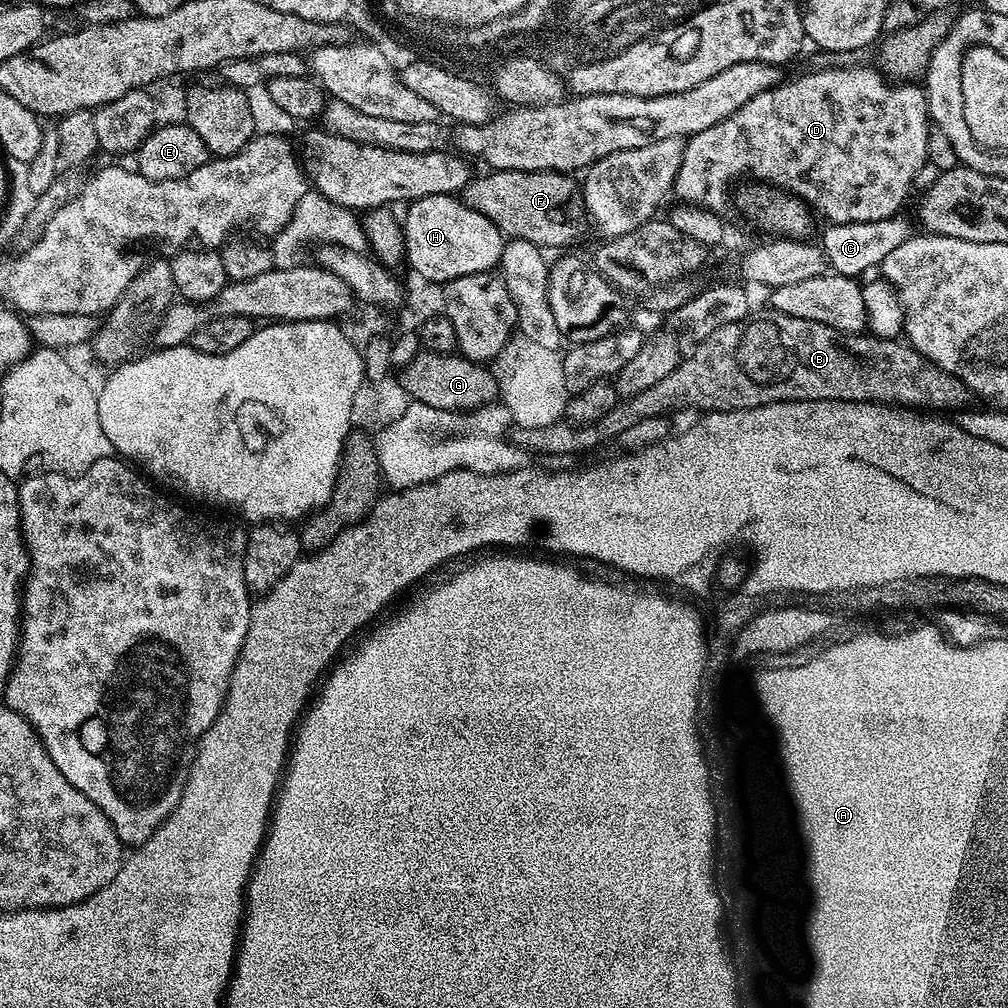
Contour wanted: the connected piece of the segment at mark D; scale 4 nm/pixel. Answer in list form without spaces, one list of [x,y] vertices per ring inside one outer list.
[[[875,67],[872,68],[824,68],[821,72],[808,72],[805,76],[798,77],[797,80],[785,79],[775,84],[770,90],[750,98],[746,106],[734,110],[730,118],[710,126],[710,130],[702,130],[698,134],[687,137],[684,140],[682,166],[678,166],[678,178],[674,189],[674,196],[677,196],[675,199],[686,204],[696,204],[699,208],[720,210],[727,200],[729,203],[728,187],[739,176],[752,176],[748,178],[756,182],[771,184],[774,188],[780,188],[783,192],[800,197],[817,217],[825,216],[828,224],[876,222],[878,219],[888,219],[897,215],[902,209],[900,207],[908,200],[908,192],[913,191],[914,174],[918,174],[918,170],[922,170],[922,166],[928,163],[927,136],[930,129],[928,96],[919,83],[889,82],[883,72]]]

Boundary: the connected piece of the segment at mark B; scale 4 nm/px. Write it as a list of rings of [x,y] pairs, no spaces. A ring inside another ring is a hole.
[[[765,310],[761,316],[749,314],[744,320],[738,322],[730,322],[730,326],[718,326],[718,330],[714,330],[710,335],[703,337],[699,341],[700,344],[688,357],[686,355],[679,361],[676,369],[662,382],[652,386],[642,393],[634,394],[628,399],[621,399],[614,407],[597,420],[594,424],[581,424],[573,426],[568,422],[559,422],[550,426],[542,426],[541,428],[521,428],[517,427],[514,434],[511,433],[510,439],[512,443],[517,444],[519,448],[532,452],[545,452],[548,456],[568,456],[571,452],[588,452],[591,448],[596,448],[599,444],[604,444],[607,440],[615,441],[617,436],[622,434],[624,430],[634,426],[636,422],[643,419],[658,418],[659,416],[667,417],[671,408],[676,408],[681,404],[684,408],[700,408],[701,413],[706,412],[733,412],[734,410],[742,410],[743,408],[760,408],[763,404],[773,404],[774,402],[806,402],[807,400],[845,400],[846,402],[866,402],[867,404],[886,404],[889,406],[899,406],[904,410],[936,410],[932,408],[941,408],[941,413],[956,414],[961,410],[967,409],[973,403],[974,394],[963,384],[958,378],[954,378],[950,374],[946,374],[936,364],[932,364],[925,359],[920,352],[915,352],[907,343],[901,342],[899,339],[882,340],[879,336],[871,334],[853,334],[851,332],[839,332],[830,326],[822,326],[822,322],[810,322],[806,318],[790,318],[790,314],[782,314],[781,312],[773,312]]]

